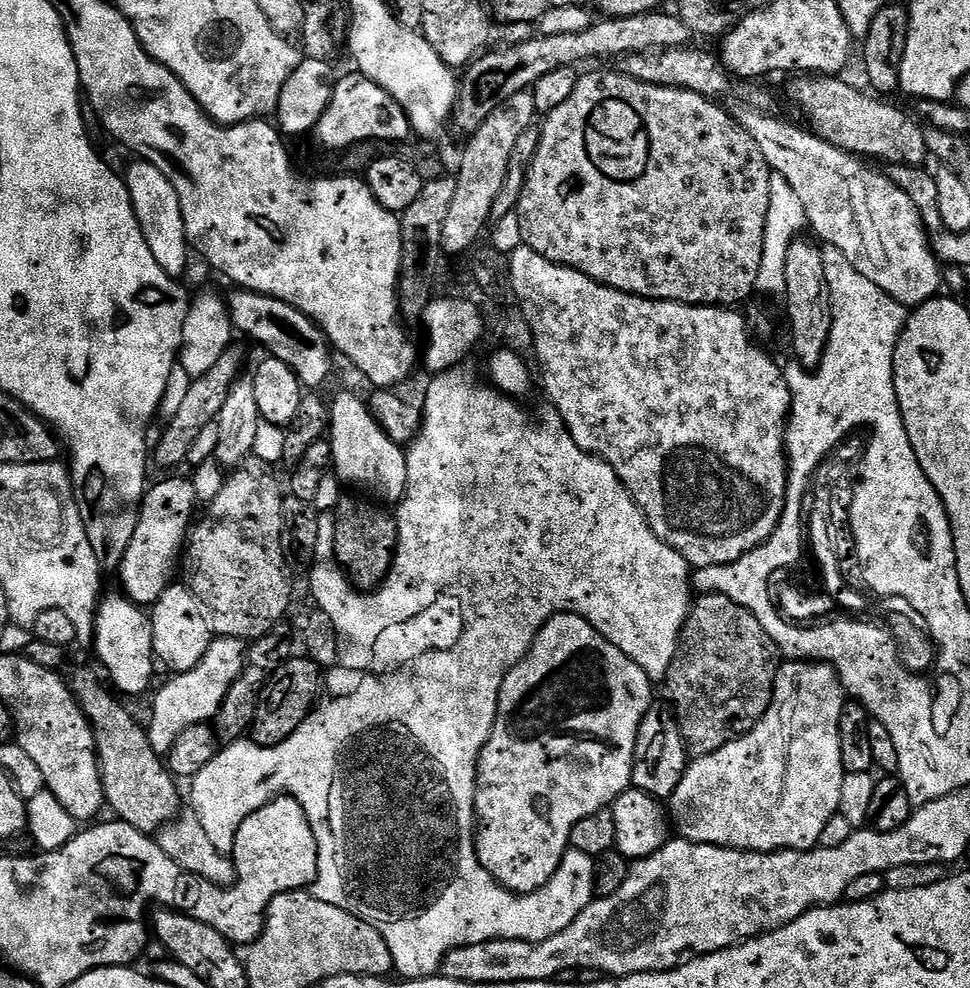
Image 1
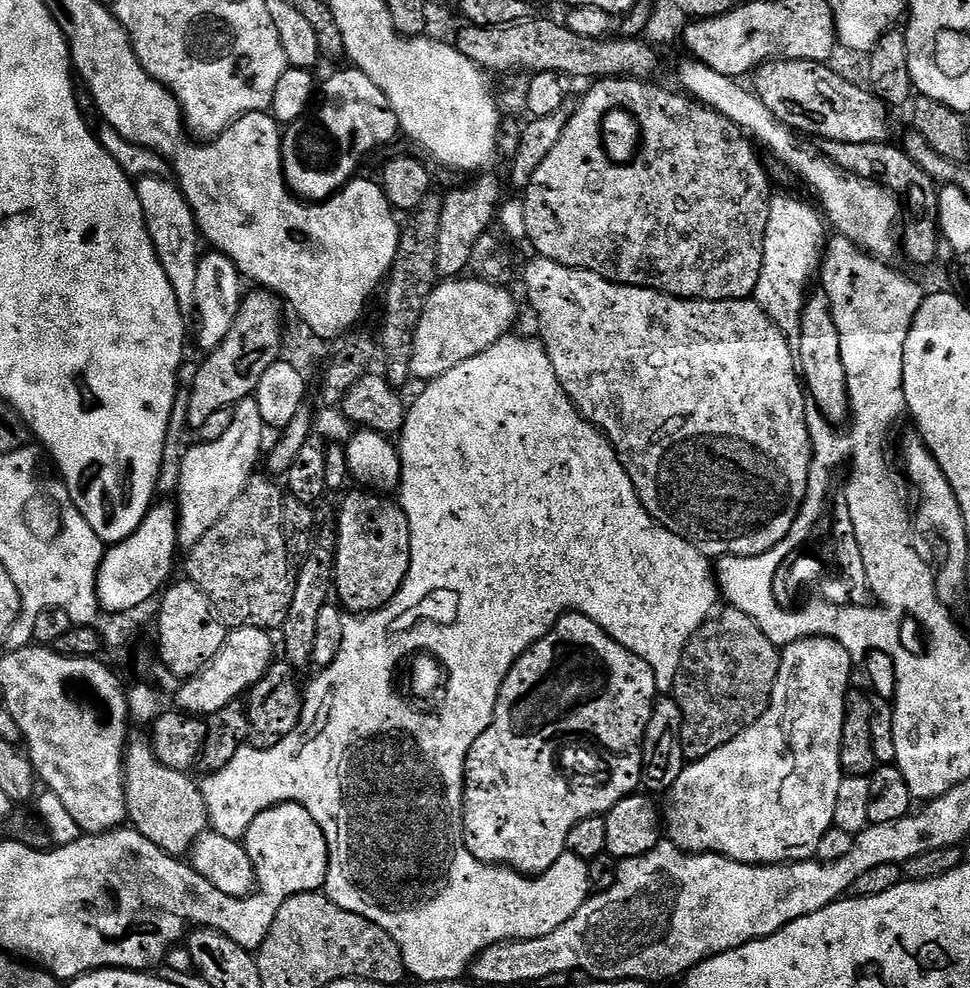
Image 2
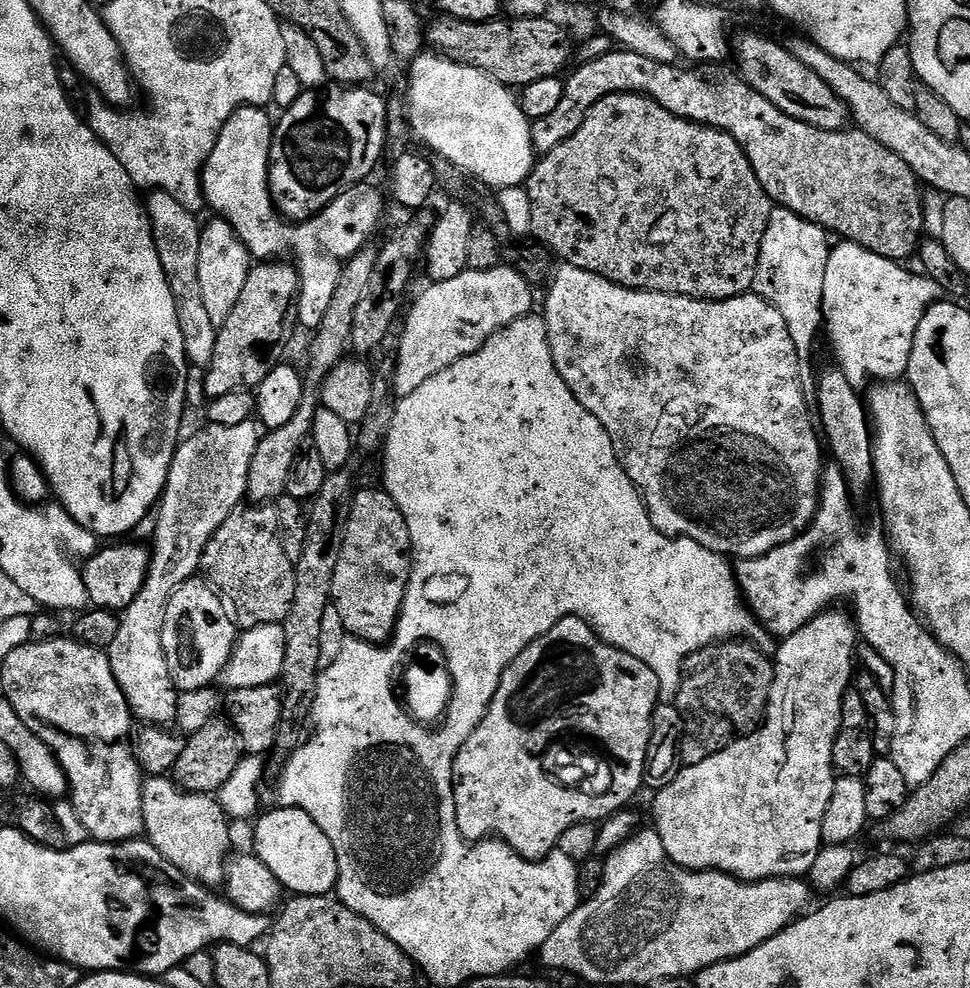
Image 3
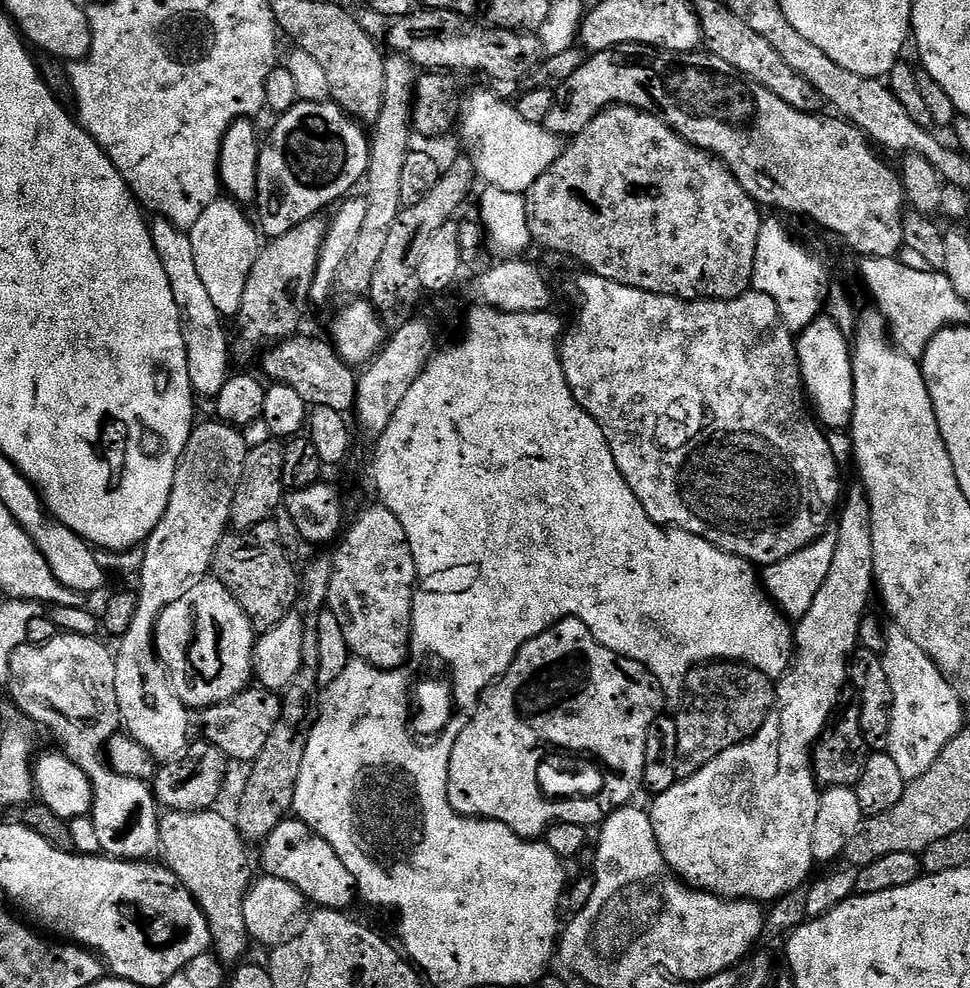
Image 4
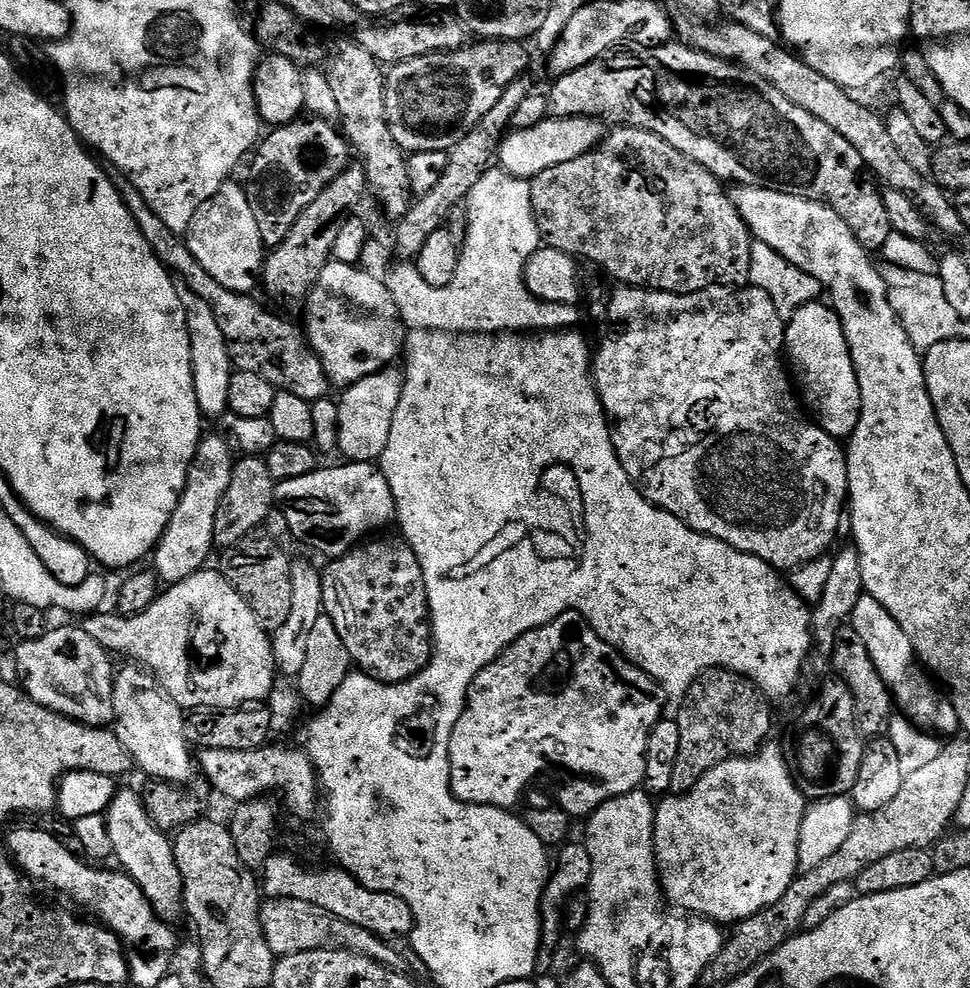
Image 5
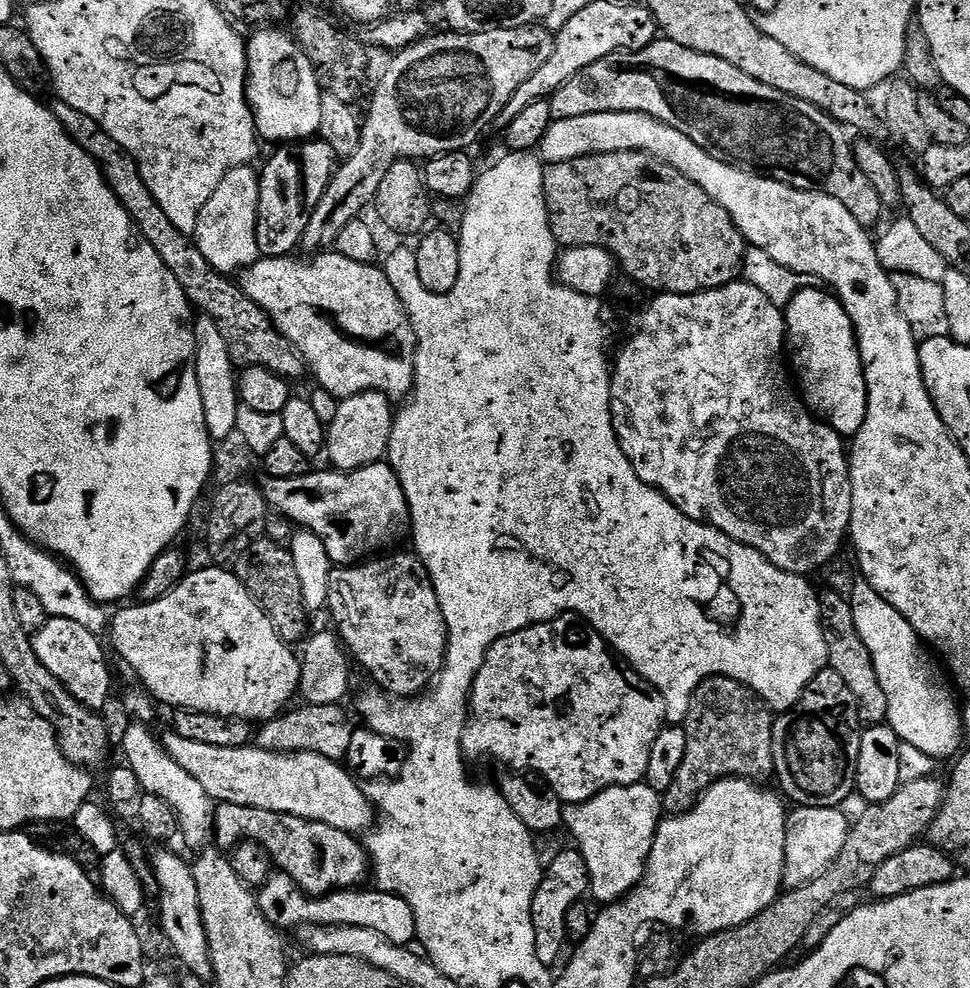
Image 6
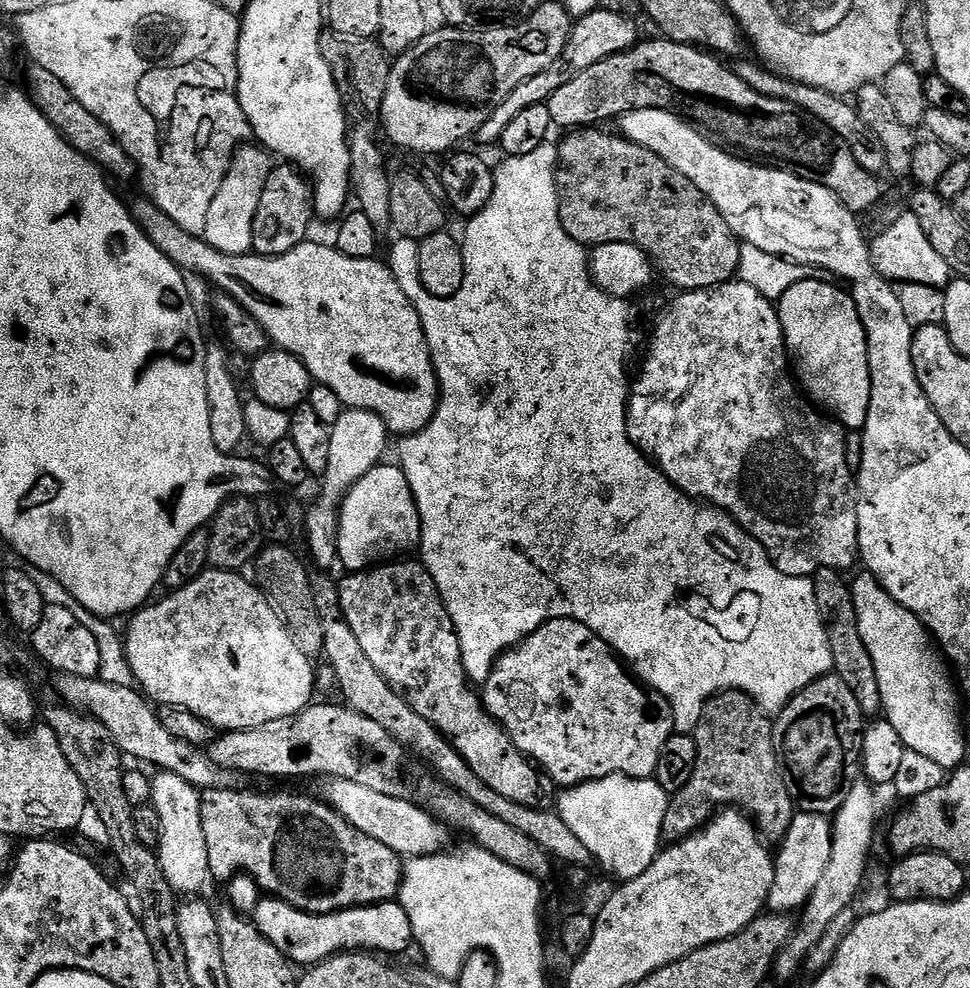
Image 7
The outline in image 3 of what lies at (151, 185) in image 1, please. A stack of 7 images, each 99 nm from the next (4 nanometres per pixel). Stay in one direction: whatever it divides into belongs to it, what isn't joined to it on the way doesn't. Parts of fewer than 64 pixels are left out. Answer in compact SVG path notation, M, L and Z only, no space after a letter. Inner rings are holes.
M153 191L147 197L146 211L152 227L154 246L158 250L158 258L162 262L162 270L168 275L168 285L174 294L174 302L178 310L178 326L184 335L184 352L188 355L189 365L207 369L214 358L214 342L218 326L210 322L210 314L202 302L202 286L198 282L198 250L200 249L201 221L197 213L186 210L180 202L174 202L170 194Z

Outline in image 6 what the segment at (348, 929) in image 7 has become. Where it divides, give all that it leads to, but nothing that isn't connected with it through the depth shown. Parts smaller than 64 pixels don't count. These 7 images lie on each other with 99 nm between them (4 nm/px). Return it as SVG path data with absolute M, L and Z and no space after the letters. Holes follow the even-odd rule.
M279 870L258 889L262 914L277 930L284 928L309 928L310 926L366 926L366 930L378 930L390 942L411 945L416 940L414 910L402 898L389 892L371 890L341 890L329 892L327 896L309 896L296 883Z

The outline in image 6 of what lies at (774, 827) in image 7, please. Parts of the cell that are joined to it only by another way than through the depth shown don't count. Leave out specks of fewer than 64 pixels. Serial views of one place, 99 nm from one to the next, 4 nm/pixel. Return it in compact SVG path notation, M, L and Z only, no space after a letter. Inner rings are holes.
M711 676L698 686L688 707L688 717L683 722L686 734L686 758L678 766L678 774L670 790L662 793L662 808L665 813L679 814L689 812L697 800L712 784L729 778L747 778L753 782L763 781L763 776L771 777L774 772L774 754L772 753L772 725L774 713L755 692L734 678Z

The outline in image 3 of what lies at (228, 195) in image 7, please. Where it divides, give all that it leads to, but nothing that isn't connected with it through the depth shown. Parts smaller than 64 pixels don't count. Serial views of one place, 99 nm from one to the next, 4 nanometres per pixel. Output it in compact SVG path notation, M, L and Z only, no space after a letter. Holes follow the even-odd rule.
M212 218L209 224L203 225L198 250L198 282L202 286L202 302L210 314L210 322L219 326L226 322L226 318L230 318L230 310L238 306L242 286L246 286L248 272L253 266L253 257L248 255L243 242L224 220Z

